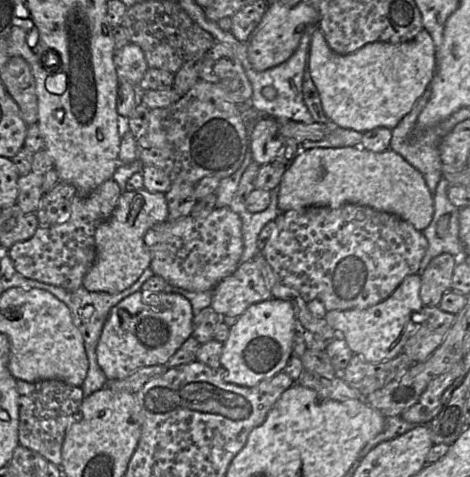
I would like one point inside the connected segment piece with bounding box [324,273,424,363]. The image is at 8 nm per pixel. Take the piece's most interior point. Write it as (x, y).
(378, 333)

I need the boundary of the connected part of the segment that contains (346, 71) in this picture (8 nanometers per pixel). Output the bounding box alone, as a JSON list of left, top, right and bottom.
[308,28,436,133]

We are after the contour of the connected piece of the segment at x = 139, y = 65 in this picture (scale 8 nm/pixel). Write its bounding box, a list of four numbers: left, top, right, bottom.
[114,43,149,87]

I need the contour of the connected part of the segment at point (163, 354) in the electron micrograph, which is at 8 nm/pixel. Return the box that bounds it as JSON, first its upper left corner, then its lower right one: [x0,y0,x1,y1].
[96,291,192,381]

